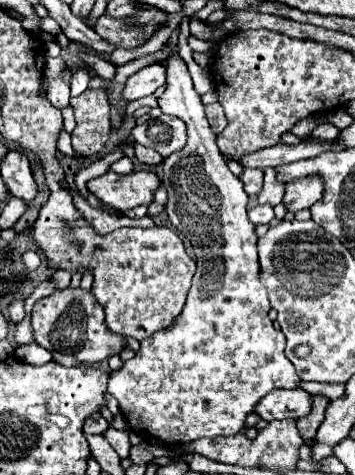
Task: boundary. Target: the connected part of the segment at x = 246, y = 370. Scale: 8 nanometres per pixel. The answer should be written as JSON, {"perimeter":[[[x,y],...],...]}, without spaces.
{"perimeter":[[[174,46],[166,58],[166,90],[158,98],[158,106],[164,114],[174,114],[188,126],[186,146],[164,160],[162,186],[168,192],[168,220],[180,236],[194,242],[192,246],[198,256],[198,270],[194,274],[186,306],[180,318],[176,318],[176,324],[140,342],[140,350],[136,352],[136,356],[124,362],[122,370],[112,372],[108,392],[118,400],[120,410],[134,434],[150,444],[178,446],[204,436],[214,438],[238,434],[246,422],[246,416],[252,412],[252,406],[256,406],[256,402],[260,402],[264,394],[276,388],[298,388],[300,376],[296,374],[292,362],[284,356],[284,334],[276,330],[272,326],[272,320],[268,318],[270,302],[258,278],[258,236],[254,232],[254,224],[246,214],[248,194],[244,192],[240,178],[230,172],[216,146],[216,134],[208,126],[204,104],[194,90],[186,62],[178,54],[178,46]]]}

